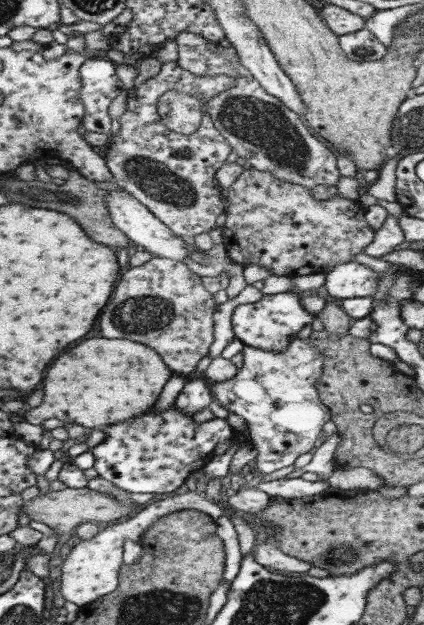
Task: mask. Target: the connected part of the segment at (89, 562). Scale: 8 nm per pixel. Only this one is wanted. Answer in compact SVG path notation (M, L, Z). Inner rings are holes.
M187 491L187 493L181 493L181 495L171 494L151 503L151 505L147 505L135 517L127 518L125 521L117 523L117 525L107 526L102 531L97 532L91 539L79 540L77 545L69 550L61 563L61 597L79 607L113 592L118 587L123 540L129 538L133 542L138 542L139 536L143 535L145 528L149 529L148 526L159 517L182 510L194 510L206 514L214 521L222 515L221 509L216 504L212 503L207 497L199 496L193 491Z

